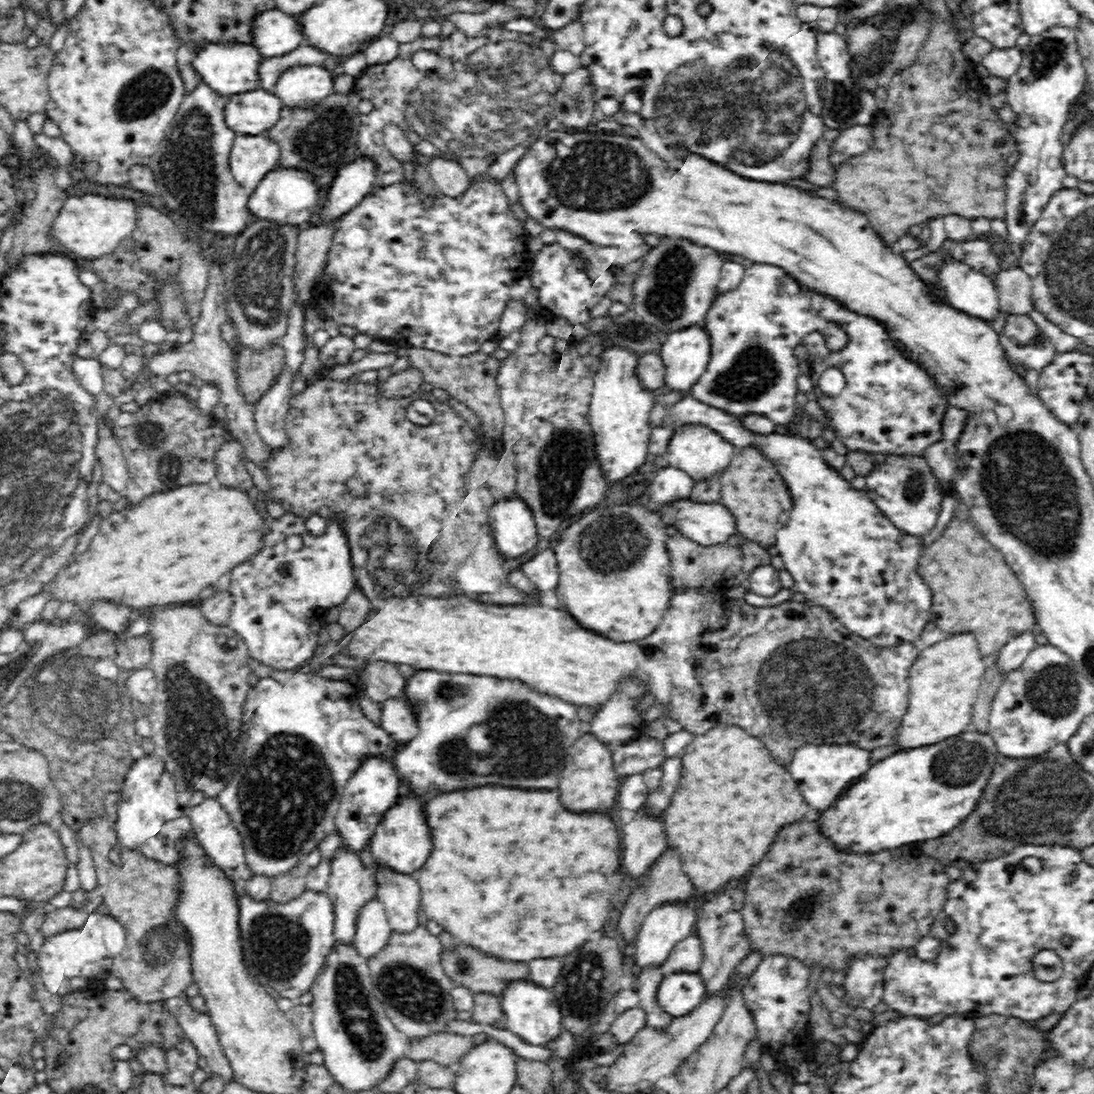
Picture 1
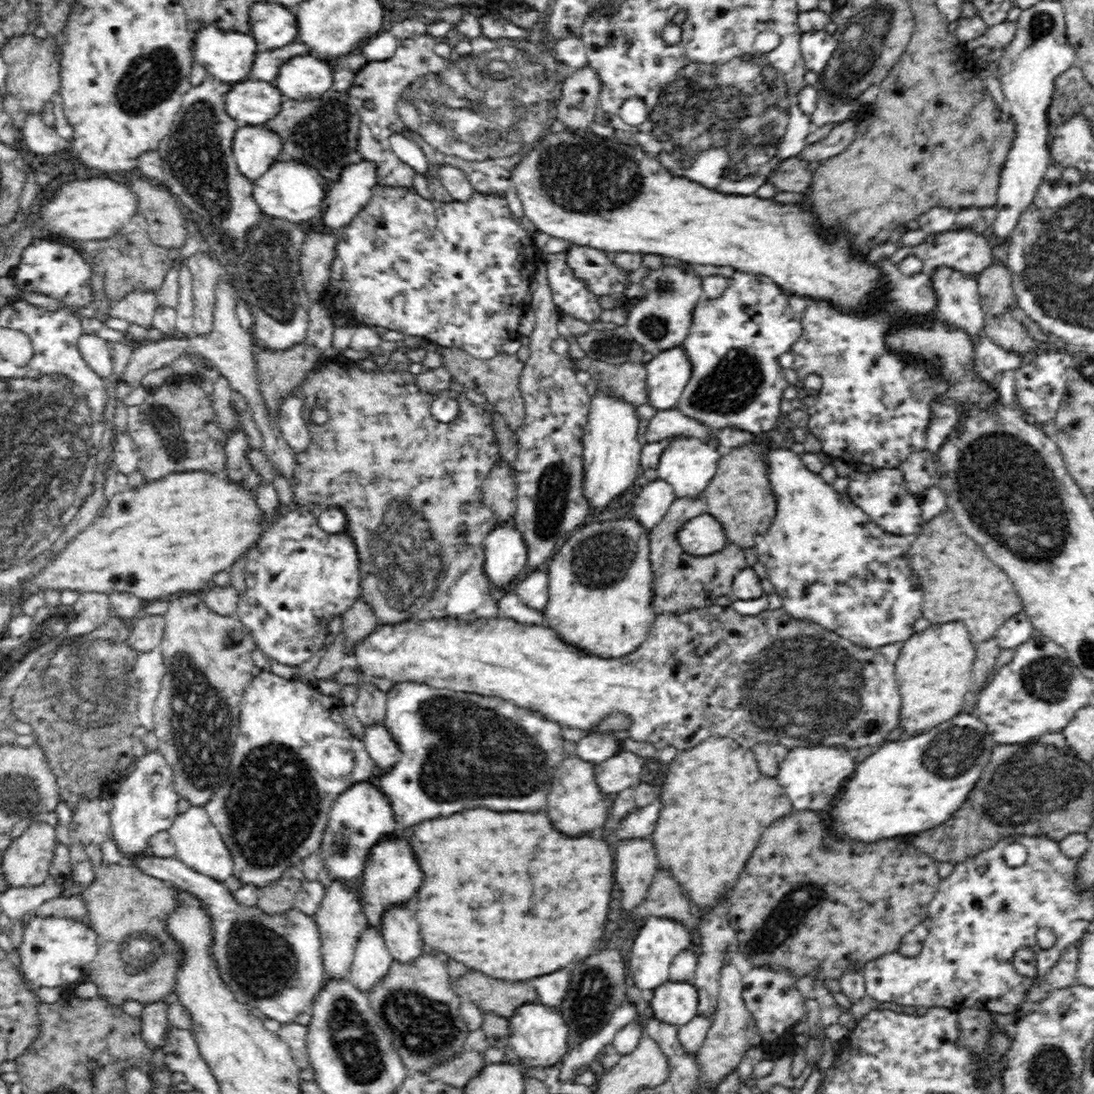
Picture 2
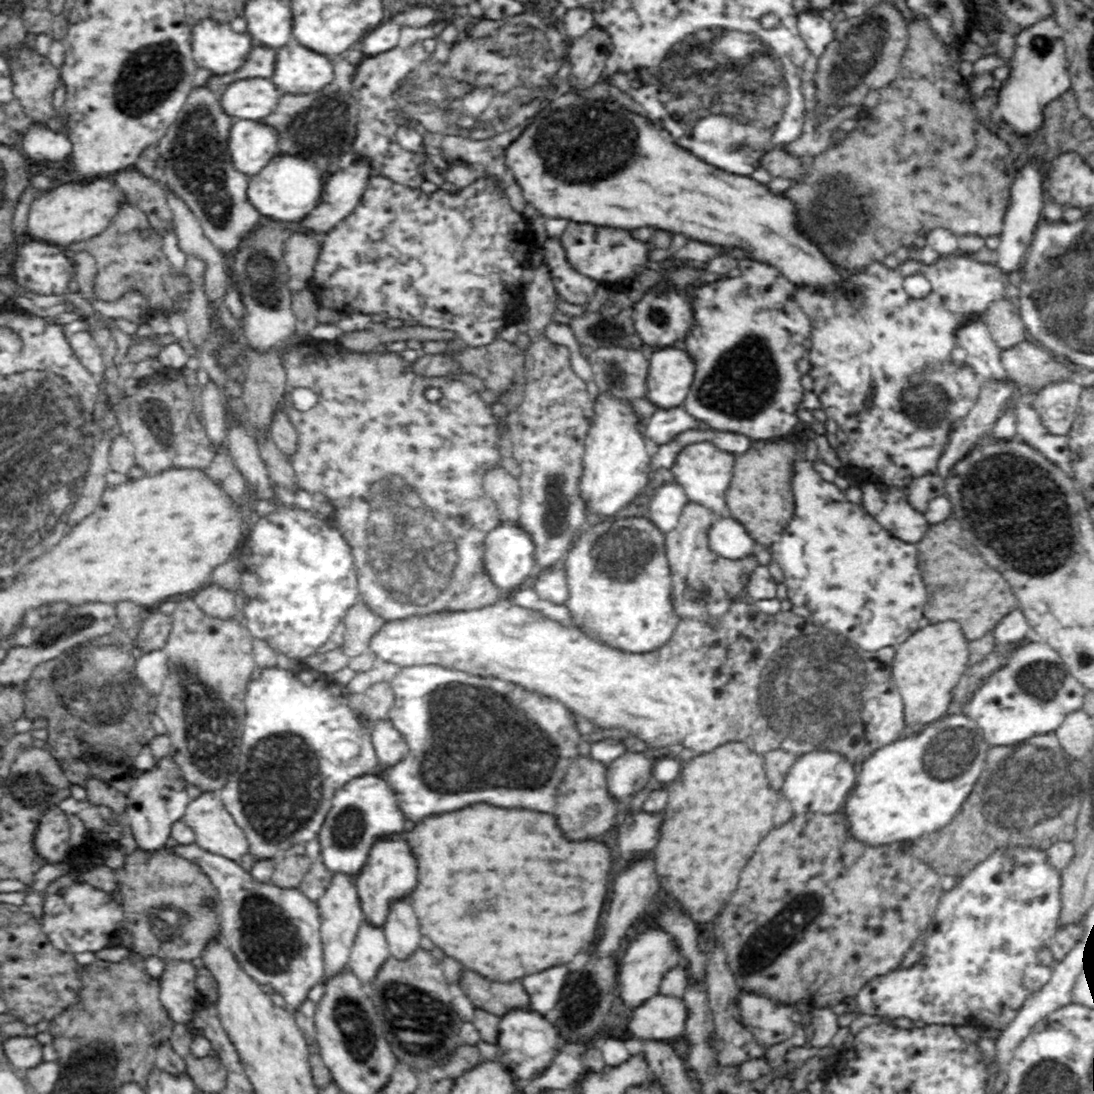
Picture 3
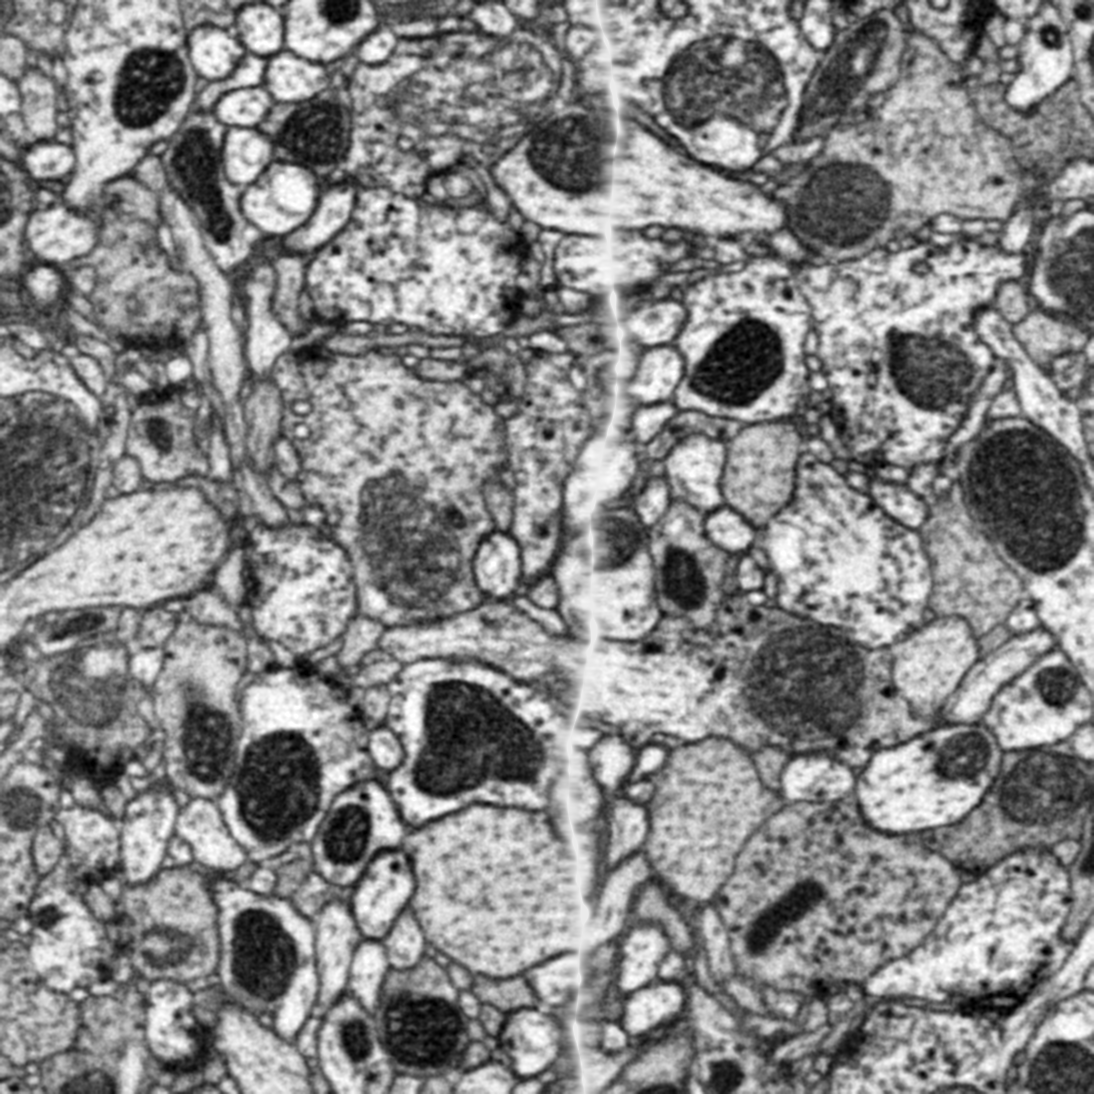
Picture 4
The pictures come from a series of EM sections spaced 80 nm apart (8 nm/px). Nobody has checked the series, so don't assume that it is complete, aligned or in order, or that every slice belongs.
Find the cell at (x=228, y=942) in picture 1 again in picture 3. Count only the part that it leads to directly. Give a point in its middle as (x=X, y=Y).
(x=275, y=1054)

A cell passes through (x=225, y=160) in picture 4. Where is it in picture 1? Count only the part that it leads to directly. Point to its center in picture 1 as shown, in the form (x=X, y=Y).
(x=251, y=158)

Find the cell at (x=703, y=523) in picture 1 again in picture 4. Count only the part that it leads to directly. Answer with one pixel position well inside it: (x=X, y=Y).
(x=726, y=527)

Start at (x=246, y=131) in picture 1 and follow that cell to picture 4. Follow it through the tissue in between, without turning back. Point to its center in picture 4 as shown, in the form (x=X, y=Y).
(x=246, y=107)

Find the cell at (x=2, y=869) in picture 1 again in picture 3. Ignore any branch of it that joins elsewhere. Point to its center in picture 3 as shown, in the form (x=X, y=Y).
(x=53, y=836)

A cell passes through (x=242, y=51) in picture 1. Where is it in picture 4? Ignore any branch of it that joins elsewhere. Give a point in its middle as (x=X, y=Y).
(x=215, y=51)

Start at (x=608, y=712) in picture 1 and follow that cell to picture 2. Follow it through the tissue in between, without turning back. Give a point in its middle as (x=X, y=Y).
(x=595, y=748)

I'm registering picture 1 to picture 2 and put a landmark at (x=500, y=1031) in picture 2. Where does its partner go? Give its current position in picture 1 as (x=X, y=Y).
(x=496, y=1010)

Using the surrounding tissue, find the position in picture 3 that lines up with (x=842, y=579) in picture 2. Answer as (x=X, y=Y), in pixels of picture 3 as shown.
(x=852, y=584)

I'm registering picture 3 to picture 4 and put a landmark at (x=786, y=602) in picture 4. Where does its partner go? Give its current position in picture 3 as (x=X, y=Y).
(x=794, y=608)

